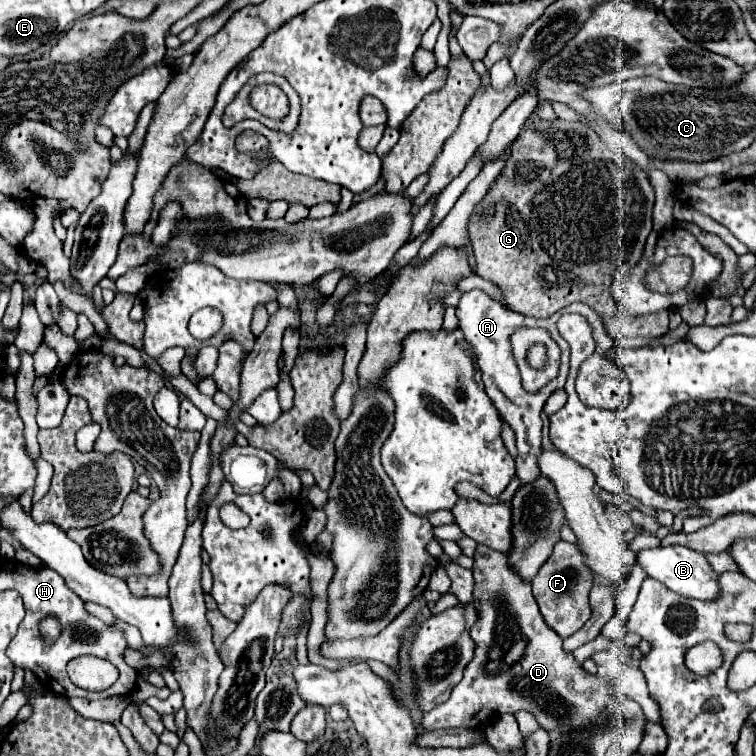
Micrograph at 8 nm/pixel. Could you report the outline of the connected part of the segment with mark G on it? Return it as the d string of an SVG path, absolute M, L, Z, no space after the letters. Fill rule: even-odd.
M565 120L527 122L525 130L511 146L505 168L471 214L475 216L475 212L483 212L487 204L495 204L495 216L479 224L471 224L469 218L477 274L497 284L505 294L507 306L525 316L547 318L573 302L583 302L601 316L611 338L659 338L669 332L667 312L631 318L617 308L611 296L617 266L633 268L643 256L645 240L653 226L653 202L655 192L645 172L633 166L631 160L615 154L591 126Z

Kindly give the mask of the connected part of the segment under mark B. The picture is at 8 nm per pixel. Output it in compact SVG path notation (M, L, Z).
M659 546L653 550L643 550L637 556L637 560L651 578L663 582L667 588L671 588L677 594L683 594L695 600L717 600L719 598L719 574L711 568L705 554L699 554L683 546L669 546L669 548Z

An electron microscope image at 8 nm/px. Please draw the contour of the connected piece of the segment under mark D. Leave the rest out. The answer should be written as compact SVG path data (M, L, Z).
M479 544L473 560L477 624L471 626L469 636L475 642L475 654L463 672L463 680L451 690L449 700L423 714L421 726L425 730L475 730L485 724L485 716L491 716L491 712L517 714L519 710L535 714L547 732L571 732L595 724L597 714L613 702L609 684L587 674L563 650L563 638L547 628L531 594L531 584L515 574L505 554Z

